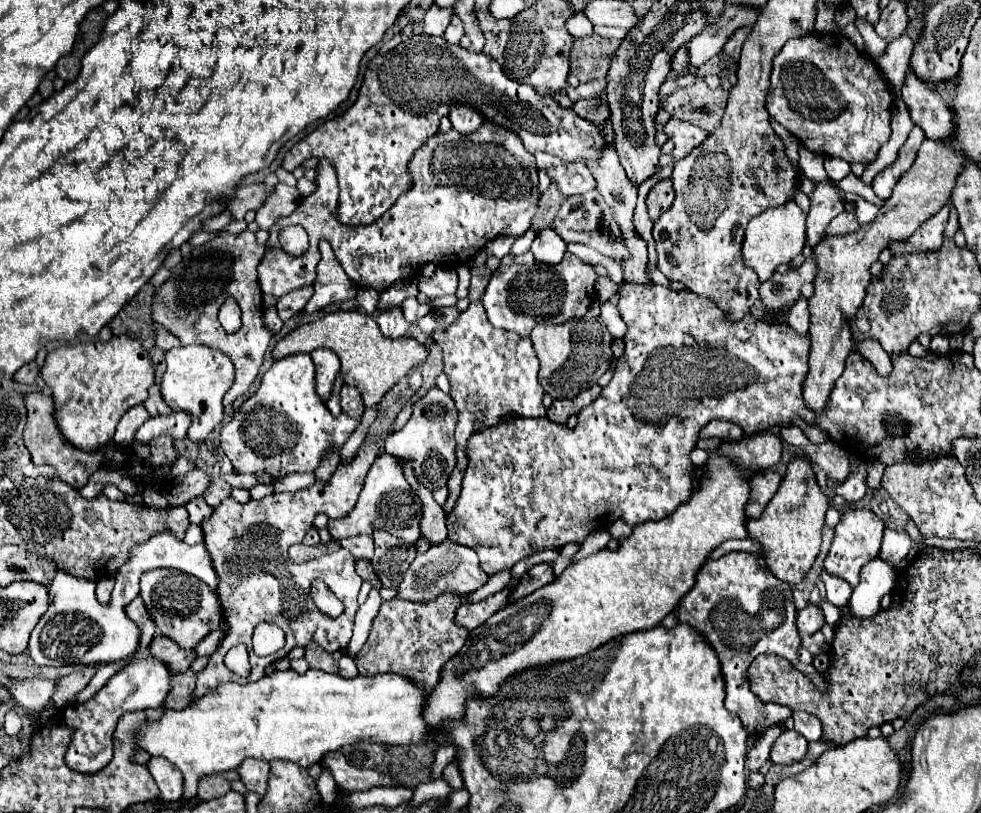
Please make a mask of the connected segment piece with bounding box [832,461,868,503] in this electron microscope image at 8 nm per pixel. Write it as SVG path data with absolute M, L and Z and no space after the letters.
M860 461L856 471L852 471L848 475L848 479L833 488L834 495L842 495L848 503L856 503L856 501L862 501L862 497L866 495L866 463Z

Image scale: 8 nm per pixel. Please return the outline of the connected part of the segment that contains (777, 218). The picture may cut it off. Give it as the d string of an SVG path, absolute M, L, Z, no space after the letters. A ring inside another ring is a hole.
M796 203L766 209L760 217L754 217L746 227L746 237L742 243L742 263L754 269L760 283L764 283L774 275L778 265L792 263L792 259L802 253L804 239L806 239L806 215Z

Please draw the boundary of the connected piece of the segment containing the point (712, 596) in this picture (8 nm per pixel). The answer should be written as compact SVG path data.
M732 551L716 561L706 561L706 565L702 565L696 577L696 585L684 595L676 609L678 621L698 629L718 653L722 675L726 681L726 709L740 717L750 737L762 735L768 727L780 725L792 715L788 707L764 703L752 691L748 691L746 671L754 657L758 657L760 653L774 653L788 659L798 671L810 677L820 693L828 693L826 677L820 675L812 665L804 665L798 659L802 641L796 627L796 607L792 595L780 595L784 591L788 593L788 585L780 583L780 579L764 571L762 563L756 561L756 555Z

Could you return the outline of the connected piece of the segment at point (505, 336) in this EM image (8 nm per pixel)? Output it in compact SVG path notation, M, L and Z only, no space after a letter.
M482 303L470 305L460 313L456 325L434 333L432 339L444 353L444 371L452 383L450 395L460 411L456 425L458 445L466 445L468 437L474 433L474 421L480 421L484 427L492 427L502 415L510 413L526 418L546 417L542 402L544 389L538 383L538 359L530 339L492 327Z

